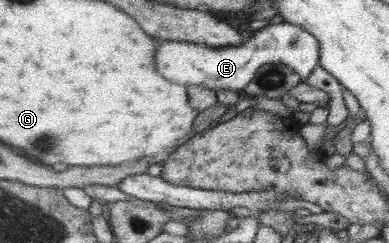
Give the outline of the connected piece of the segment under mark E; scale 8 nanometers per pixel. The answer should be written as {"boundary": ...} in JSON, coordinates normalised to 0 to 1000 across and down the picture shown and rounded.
{"boundary":[[[725,86],[715,99],[684,103],[658,123],[638,169],[607,185],[571,198],[540,198],[524,181],[496,181],[476,169],[401,165],[401,210],[396,210],[396,276],[401,300],[437,342],[458,342],[468,358],[483,350],[517,350],[545,374],[596,370],[617,374],[658,309],[658,288],[679,263],[725,263],[738,267],[766,305],[774,329],[797,309],[797,296],[820,263],[817,181],[794,136],[787,136],[774,111]]]}

